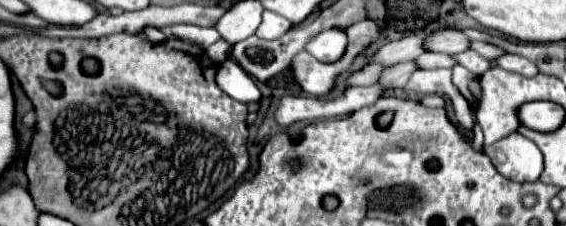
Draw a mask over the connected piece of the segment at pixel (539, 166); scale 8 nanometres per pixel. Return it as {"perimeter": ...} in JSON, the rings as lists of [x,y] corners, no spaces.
{"perimeter":[[[518,132],[484,146],[484,154],[492,160],[494,168],[512,182],[536,182],[544,172],[542,152],[532,140]]]}

